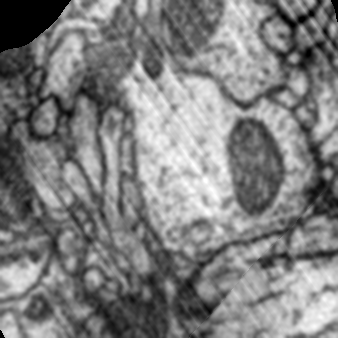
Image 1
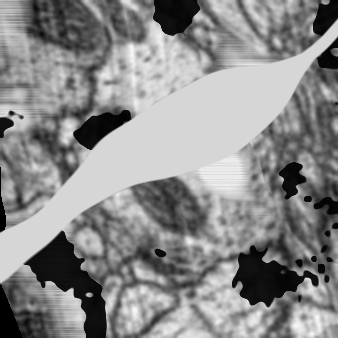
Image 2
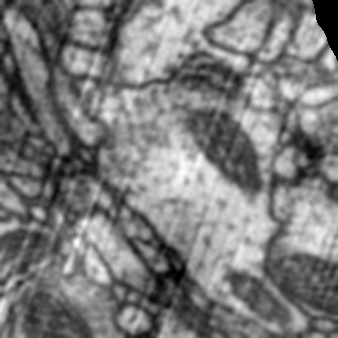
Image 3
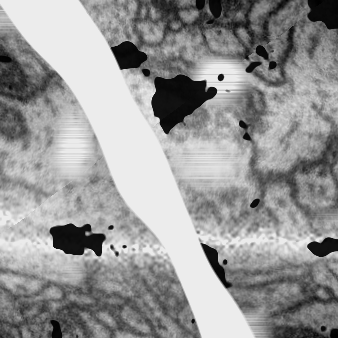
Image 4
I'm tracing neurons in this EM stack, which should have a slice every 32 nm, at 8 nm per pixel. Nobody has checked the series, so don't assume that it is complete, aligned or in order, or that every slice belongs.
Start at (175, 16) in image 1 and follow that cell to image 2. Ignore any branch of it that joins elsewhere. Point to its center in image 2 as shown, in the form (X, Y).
(52, 40)

